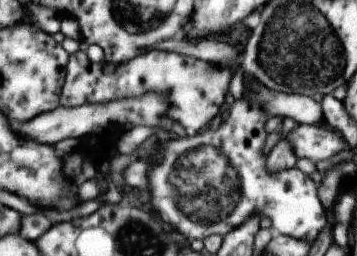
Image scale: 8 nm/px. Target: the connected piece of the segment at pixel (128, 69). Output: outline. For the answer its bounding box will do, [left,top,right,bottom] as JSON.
[58,49,230,135]

